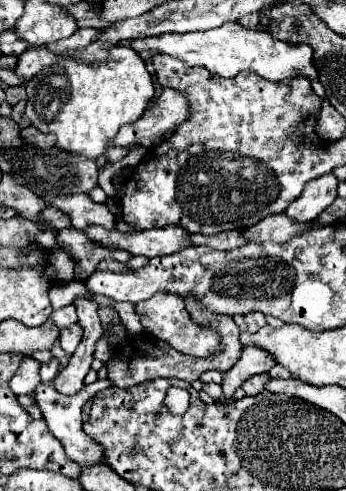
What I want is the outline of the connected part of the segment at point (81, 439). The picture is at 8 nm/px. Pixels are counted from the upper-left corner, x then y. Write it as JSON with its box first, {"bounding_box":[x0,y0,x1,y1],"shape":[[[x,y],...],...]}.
{"bounding_box":[35,379,111,465],"shape":[[[97,379],[93,385],[85,385],[85,387],[81,389],[81,391],[83,391],[81,395],[73,395],[73,397],[61,395],[51,383],[39,383],[37,389],[35,389],[35,401],[37,401],[37,405],[39,405],[41,413],[43,413],[43,419],[45,419],[47,425],[49,425],[49,431],[61,441],[61,445],[63,445],[67,457],[69,457],[71,461],[79,463],[79,465],[95,465],[95,463],[101,463],[101,461],[103,461],[103,449],[101,449],[101,445],[97,445],[93,439],[89,439],[89,437],[83,433],[83,429],[81,429],[81,425],[83,425],[81,407],[83,407],[85,401],[91,399],[97,391],[107,389],[109,385],[111,385],[109,379],[103,379],[103,381]]]}

